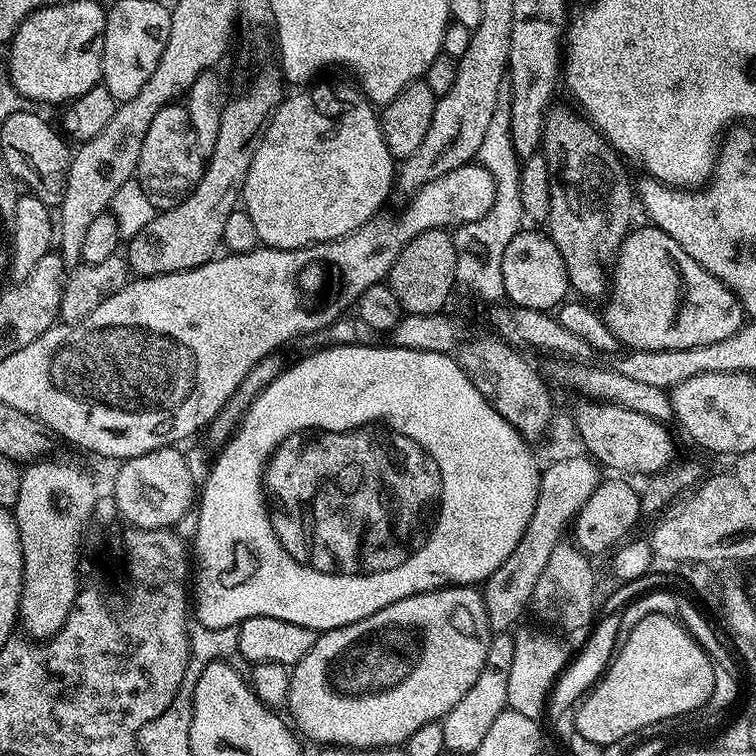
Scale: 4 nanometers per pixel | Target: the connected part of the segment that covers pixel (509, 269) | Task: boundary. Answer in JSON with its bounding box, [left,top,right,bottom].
[502,230,570,313]

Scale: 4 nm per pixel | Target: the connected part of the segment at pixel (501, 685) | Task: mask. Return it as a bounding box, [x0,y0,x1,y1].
[444,631,514,754]

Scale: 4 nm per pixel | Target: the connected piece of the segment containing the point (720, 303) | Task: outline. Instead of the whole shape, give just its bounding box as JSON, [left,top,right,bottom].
[602,226,746,350]

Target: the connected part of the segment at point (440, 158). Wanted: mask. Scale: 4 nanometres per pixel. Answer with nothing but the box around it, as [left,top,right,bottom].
[394,76,505,198]

